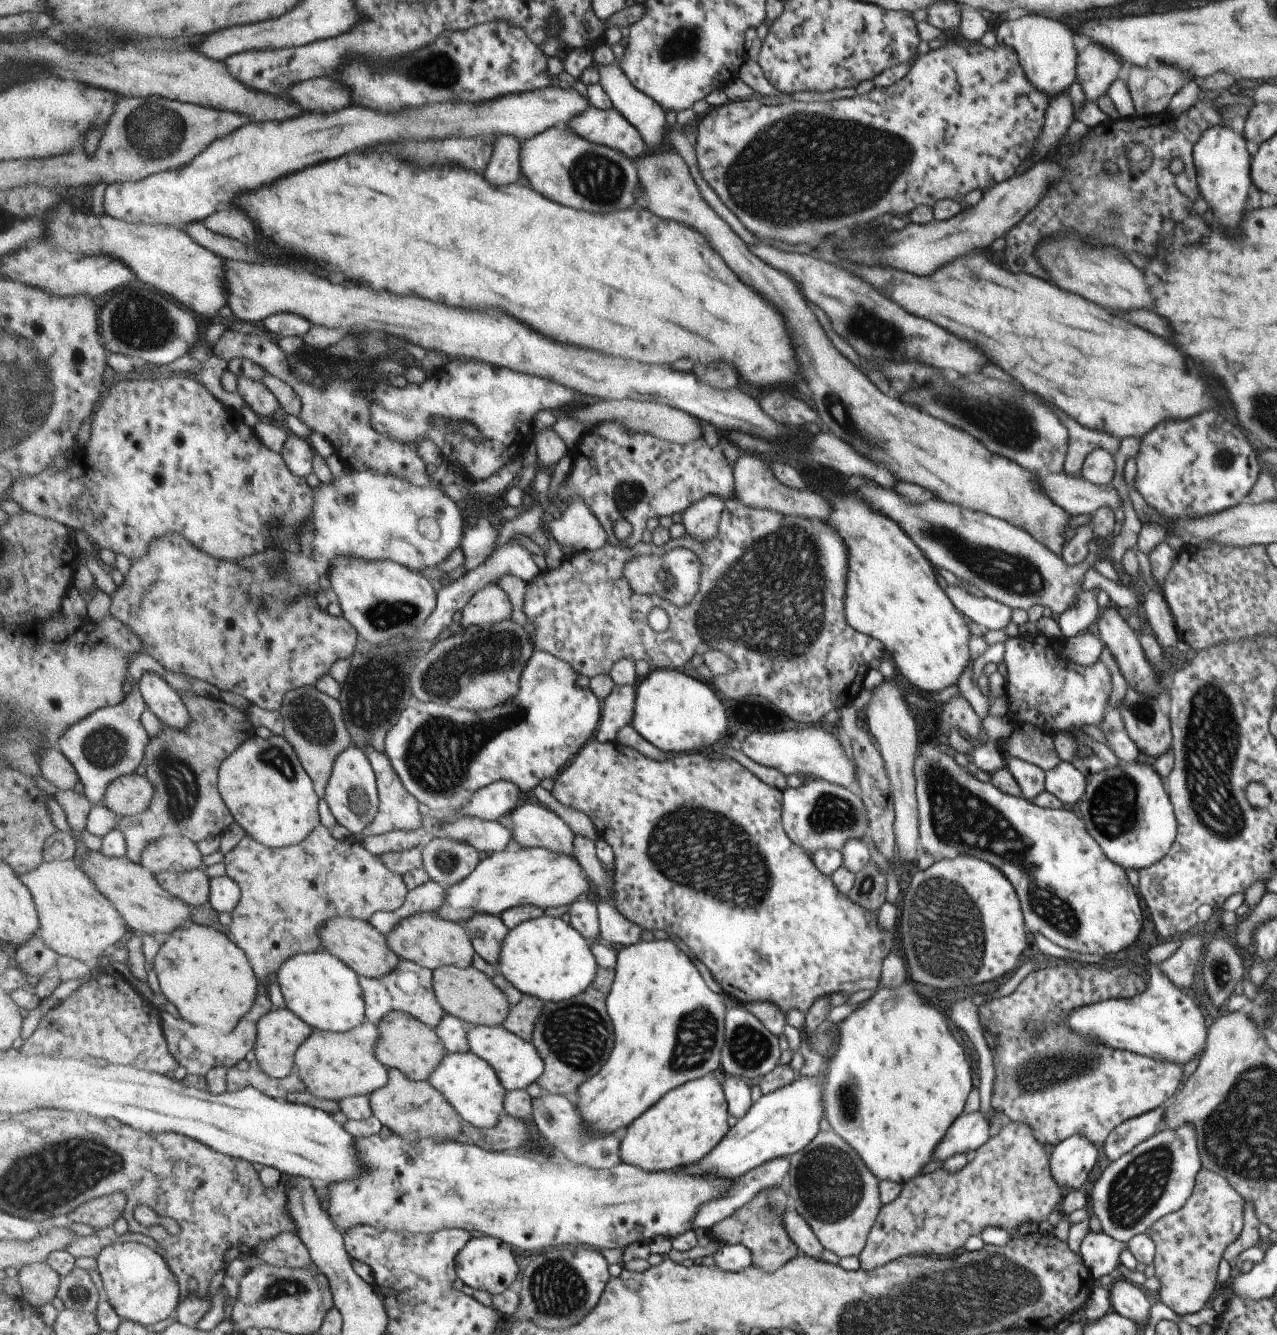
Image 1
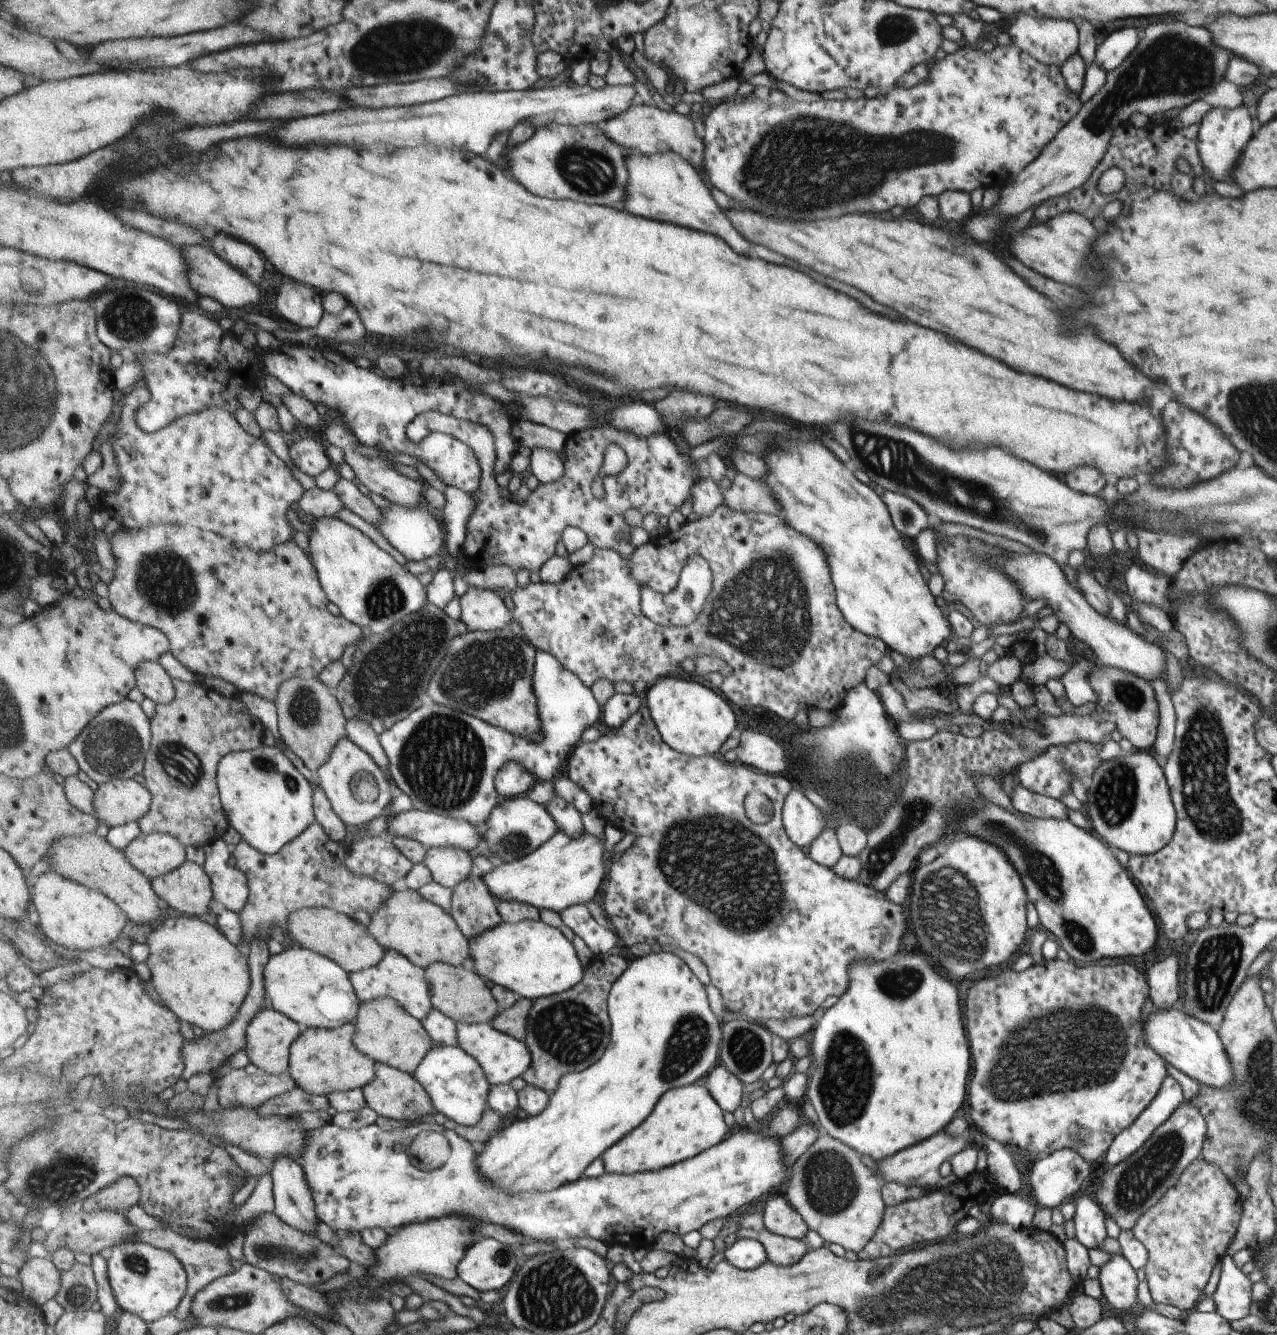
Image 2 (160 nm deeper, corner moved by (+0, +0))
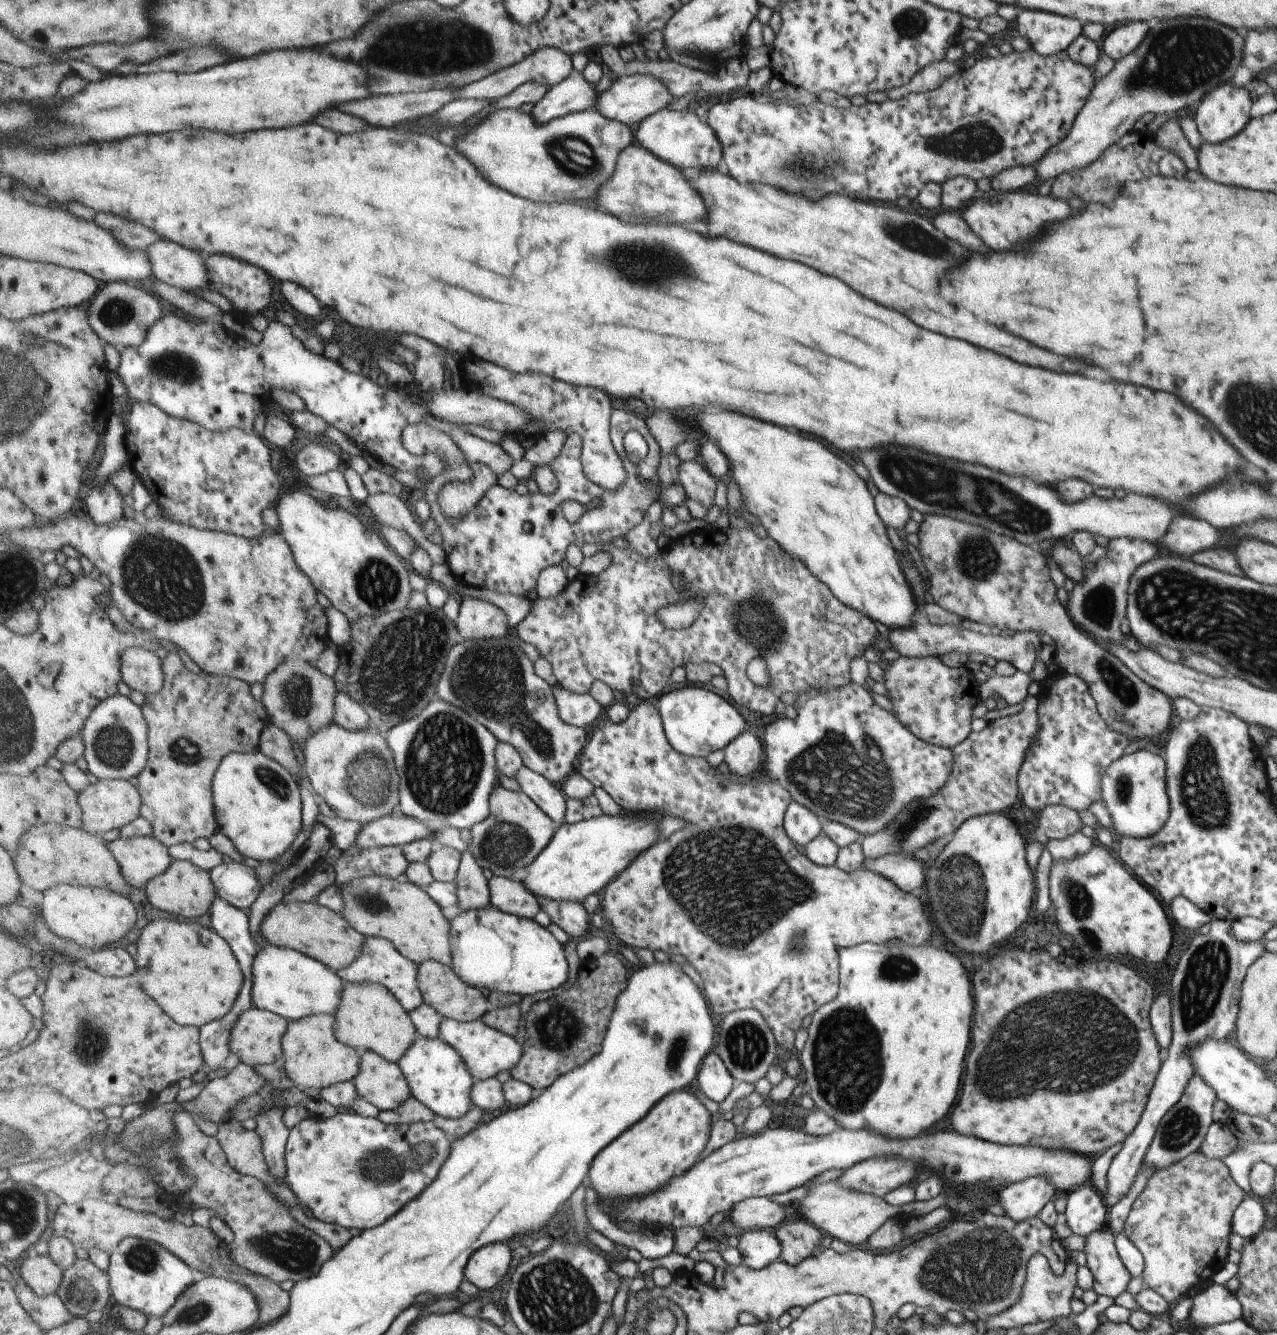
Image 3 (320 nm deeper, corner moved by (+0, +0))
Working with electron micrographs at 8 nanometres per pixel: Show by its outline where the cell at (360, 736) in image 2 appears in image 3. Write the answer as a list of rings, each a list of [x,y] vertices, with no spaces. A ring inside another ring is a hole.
[[[337,691],[335,697],[334,722],[350,731],[366,729],[372,722],[363,705],[345,691]]]

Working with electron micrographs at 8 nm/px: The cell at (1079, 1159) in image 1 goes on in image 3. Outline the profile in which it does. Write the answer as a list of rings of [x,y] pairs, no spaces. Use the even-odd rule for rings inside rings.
[[[1031,1177],[1004,1186],[998,1192],[998,1203],[1004,1216],[1018,1223],[1037,1216],[1055,1193],[1043,1177]]]

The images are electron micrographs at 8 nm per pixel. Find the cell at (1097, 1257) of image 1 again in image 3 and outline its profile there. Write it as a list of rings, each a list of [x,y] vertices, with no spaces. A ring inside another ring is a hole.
[[[1083,1186],[1065,1196],[1065,1222],[1072,1233],[1084,1237],[1106,1226],[1106,1208],[1094,1189]]]

